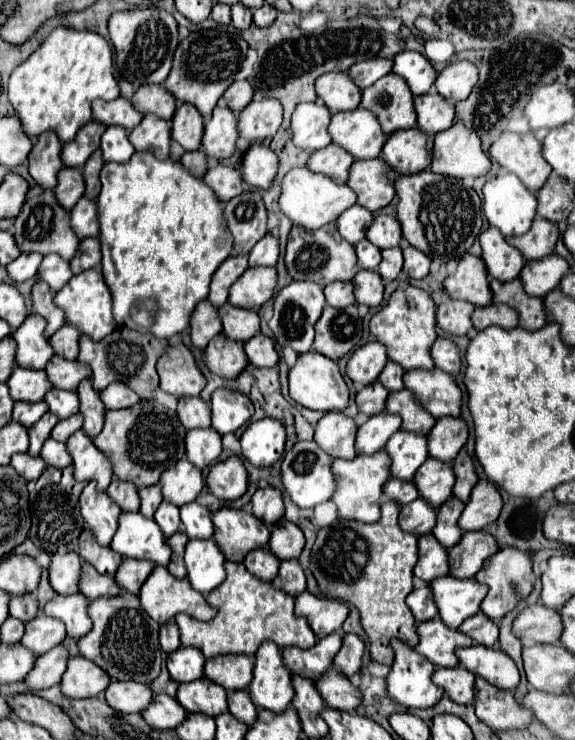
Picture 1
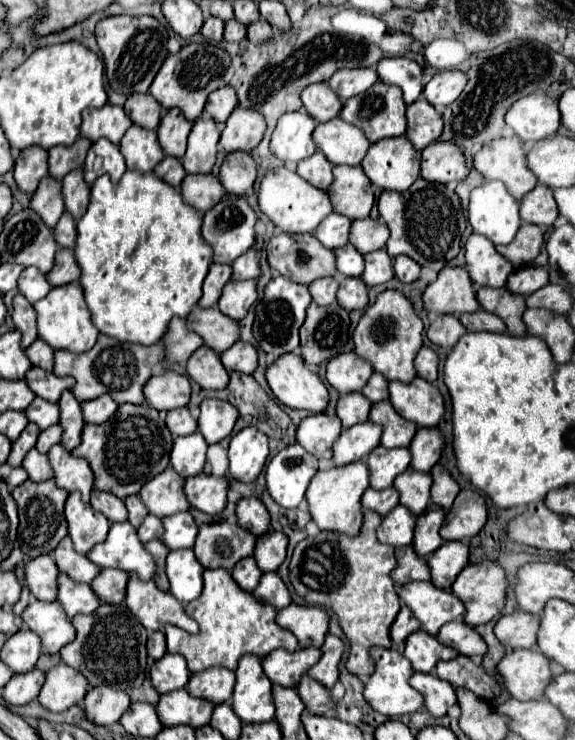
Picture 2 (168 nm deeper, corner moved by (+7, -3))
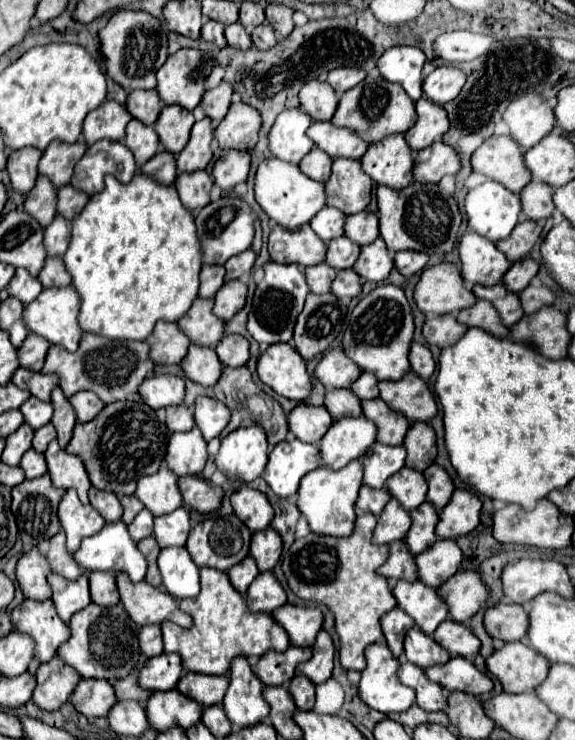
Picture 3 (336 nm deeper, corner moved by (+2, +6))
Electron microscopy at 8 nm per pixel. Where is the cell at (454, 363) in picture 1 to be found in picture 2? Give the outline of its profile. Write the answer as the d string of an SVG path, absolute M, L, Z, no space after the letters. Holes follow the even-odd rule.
M423 346L419 352L417 352L417 358L415 358L415 370L417 370L417 376L427 380L427 382L435 382L437 380L437 364L439 364L439 358L437 354Z

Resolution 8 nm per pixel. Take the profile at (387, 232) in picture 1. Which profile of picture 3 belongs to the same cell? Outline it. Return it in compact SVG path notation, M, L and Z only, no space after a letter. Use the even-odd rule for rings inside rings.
M362 211L362 213L356 213L356 215L348 215L346 225L344 225L344 233L352 241L356 241L358 245L366 245L366 243L376 241L380 237L376 213Z

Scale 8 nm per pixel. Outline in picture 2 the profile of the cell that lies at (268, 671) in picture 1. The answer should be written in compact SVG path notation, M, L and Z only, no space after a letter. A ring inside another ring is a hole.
M247 654L239 660L235 670L235 690L231 708L243 724L271 722L275 718L275 706L271 700L271 682L263 674L261 660Z

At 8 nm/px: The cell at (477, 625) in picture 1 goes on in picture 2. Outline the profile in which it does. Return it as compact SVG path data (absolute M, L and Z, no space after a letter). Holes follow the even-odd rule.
M453 620L449 624L445 624L439 634L437 634L439 642L443 642L445 646L457 650L463 656L469 658L479 658L487 652L487 646L483 642L483 638L475 632L475 628L467 626L461 620Z

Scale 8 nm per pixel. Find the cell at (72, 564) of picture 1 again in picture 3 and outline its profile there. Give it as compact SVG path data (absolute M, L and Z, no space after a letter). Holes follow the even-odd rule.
M38 547L20 557L16 567L16 579L28 599L44 601L52 597L52 589L48 583L50 571L52 569L48 565L48 559L42 551L38 551Z

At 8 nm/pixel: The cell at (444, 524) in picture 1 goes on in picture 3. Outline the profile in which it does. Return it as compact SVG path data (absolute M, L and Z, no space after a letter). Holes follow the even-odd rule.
M422 503L420 507L410 511L412 517L412 527L408 531L408 537L404 539L408 549L418 555L424 549L428 549L436 539L436 523L438 523L438 511L430 503Z

